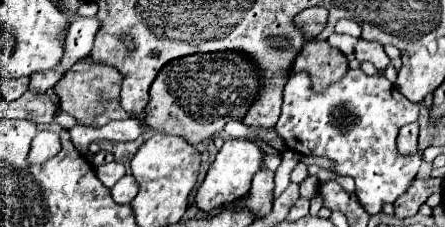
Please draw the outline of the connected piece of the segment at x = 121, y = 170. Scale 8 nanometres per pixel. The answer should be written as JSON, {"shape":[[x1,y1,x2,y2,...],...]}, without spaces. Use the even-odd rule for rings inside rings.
{"shape":[[110,162,96,167,95,172,99,180,107,188,112,188,121,176,125,176,125,166,121,163]]}

